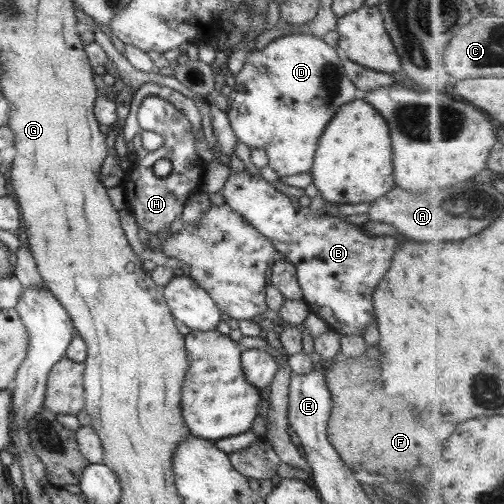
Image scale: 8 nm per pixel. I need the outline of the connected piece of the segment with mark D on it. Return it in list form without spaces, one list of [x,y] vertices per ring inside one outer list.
[[[292,33],[288,35],[279,36],[269,43],[267,43],[262,49],[252,49],[248,56],[245,58],[243,68],[239,70],[234,76],[235,86],[232,88],[231,93],[227,96],[227,110],[225,115],[228,117],[228,121],[233,132],[233,135],[237,138],[239,143],[246,145],[250,149],[259,149],[265,151],[268,158],[268,166],[271,170],[274,170],[277,176],[291,176],[293,174],[309,173],[313,162],[313,155],[317,149],[319,138],[325,130],[325,125],[329,123],[331,118],[335,115],[337,108],[348,104],[350,101],[359,97],[359,91],[355,89],[355,86],[349,81],[349,78],[344,74],[340,57],[337,56],[337,49],[330,47],[326,44],[321,37],[315,37],[309,34]]]

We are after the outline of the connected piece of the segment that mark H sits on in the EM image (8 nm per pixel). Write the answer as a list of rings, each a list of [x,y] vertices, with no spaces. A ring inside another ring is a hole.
[[[155,96],[143,98],[137,110],[137,123],[142,131],[151,131],[162,137],[163,145],[161,149],[151,154],[142,148],[138,135],[133,137],[132,170],[125,175],[122,194],[125,194],[127,202],[135,200],[131,202],[129,212],[135,217],[136,225],[145,229],[147,234],[162,237],[168,233],[169,224],[179,218],[191,194],[199,192],[205,164],[195,154],[195,137],[190,133],[189,121],[170,103]],[[162,158],[171,162],[171,171],[167,177],[157,177],[151,169],[155,161]]]

